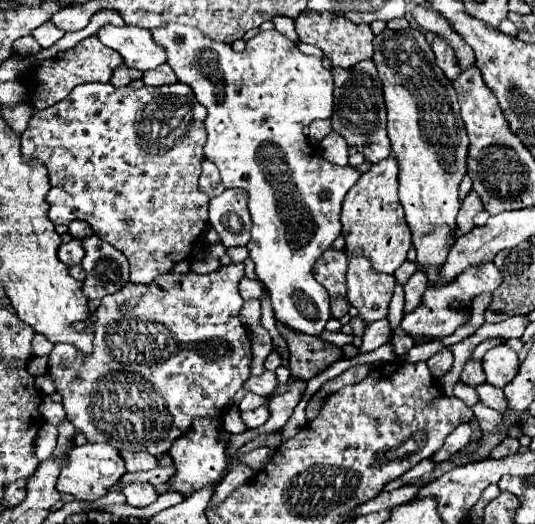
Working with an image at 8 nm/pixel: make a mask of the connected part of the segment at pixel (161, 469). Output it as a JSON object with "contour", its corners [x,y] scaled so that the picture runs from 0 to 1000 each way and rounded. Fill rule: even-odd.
{"contour":[[[292,889],[292,893],[273,897],[273,901],[232,905],[232,908],[224,912],[224,920],[221,920],[209,935],[224,935],[228,927],[250,924],[250,920],[277,920],[277,924],[284,924],[284,927],[295,927],[295,924],[314,920],[314,912],[321,912],[321,889]]]}

